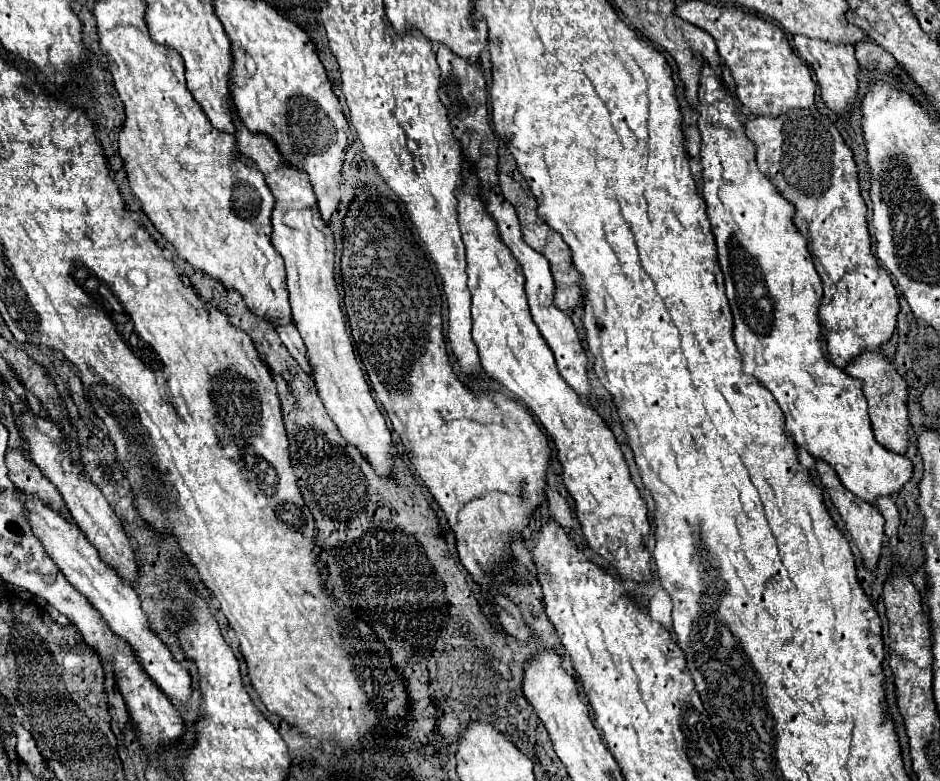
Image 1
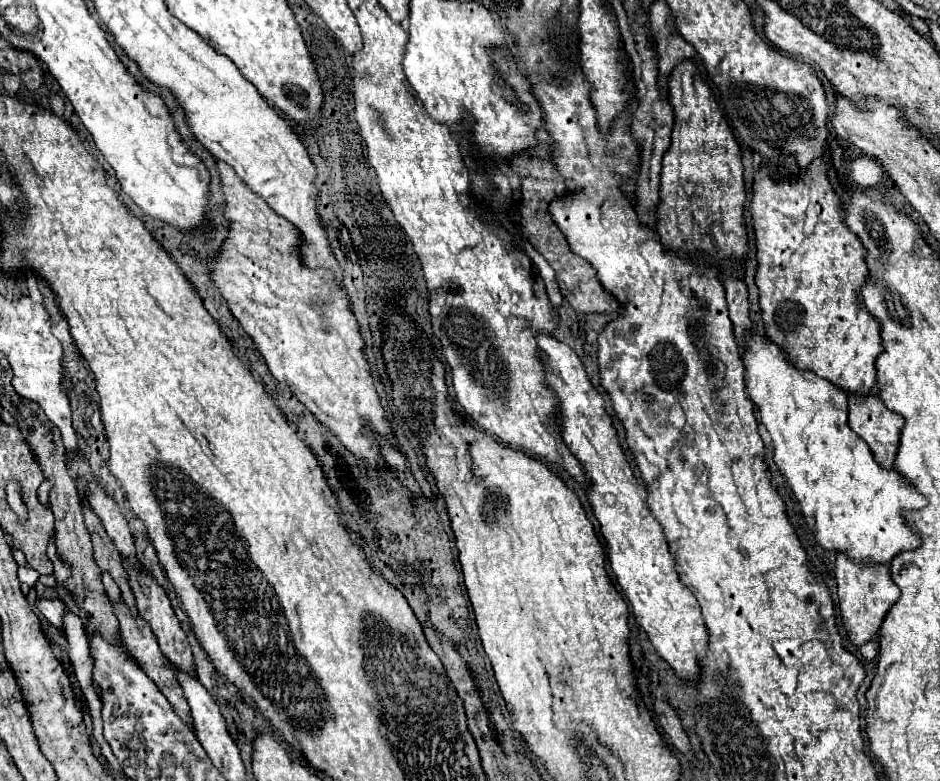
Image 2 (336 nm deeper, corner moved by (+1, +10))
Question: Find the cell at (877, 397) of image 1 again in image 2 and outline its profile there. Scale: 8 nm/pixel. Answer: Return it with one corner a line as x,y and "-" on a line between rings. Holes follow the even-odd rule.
852,394
848,404
850,428
870,446
876,462
882,468
894,468
900,430
904,426
902,416
890,412
882,404
882,398
872,394

